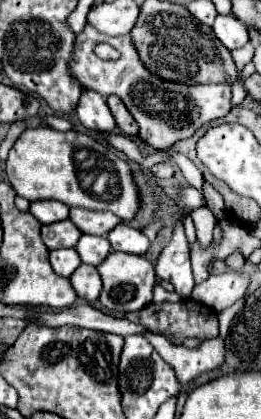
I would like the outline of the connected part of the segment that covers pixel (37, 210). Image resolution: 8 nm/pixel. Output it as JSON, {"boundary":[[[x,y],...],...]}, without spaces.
{"boundary":[[[35,201],[31,203],[29,209],[39,223],[55,223],[55,221],[63,221],[69,217],[69,207],[65,203],[57,203],[57,201]]]}

